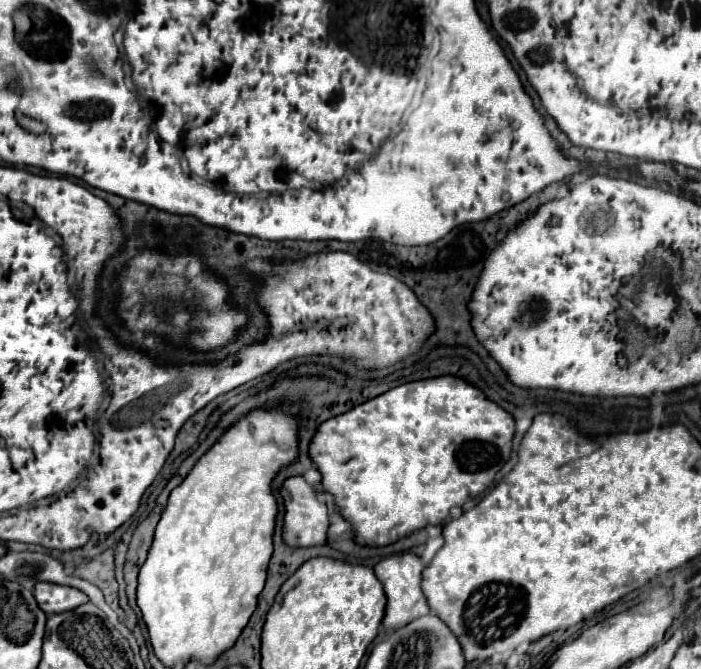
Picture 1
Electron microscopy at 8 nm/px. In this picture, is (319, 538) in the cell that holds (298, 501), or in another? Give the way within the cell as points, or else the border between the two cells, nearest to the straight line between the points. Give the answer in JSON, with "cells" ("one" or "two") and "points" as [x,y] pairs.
{"cells":"one","points":[[319,515]]}

